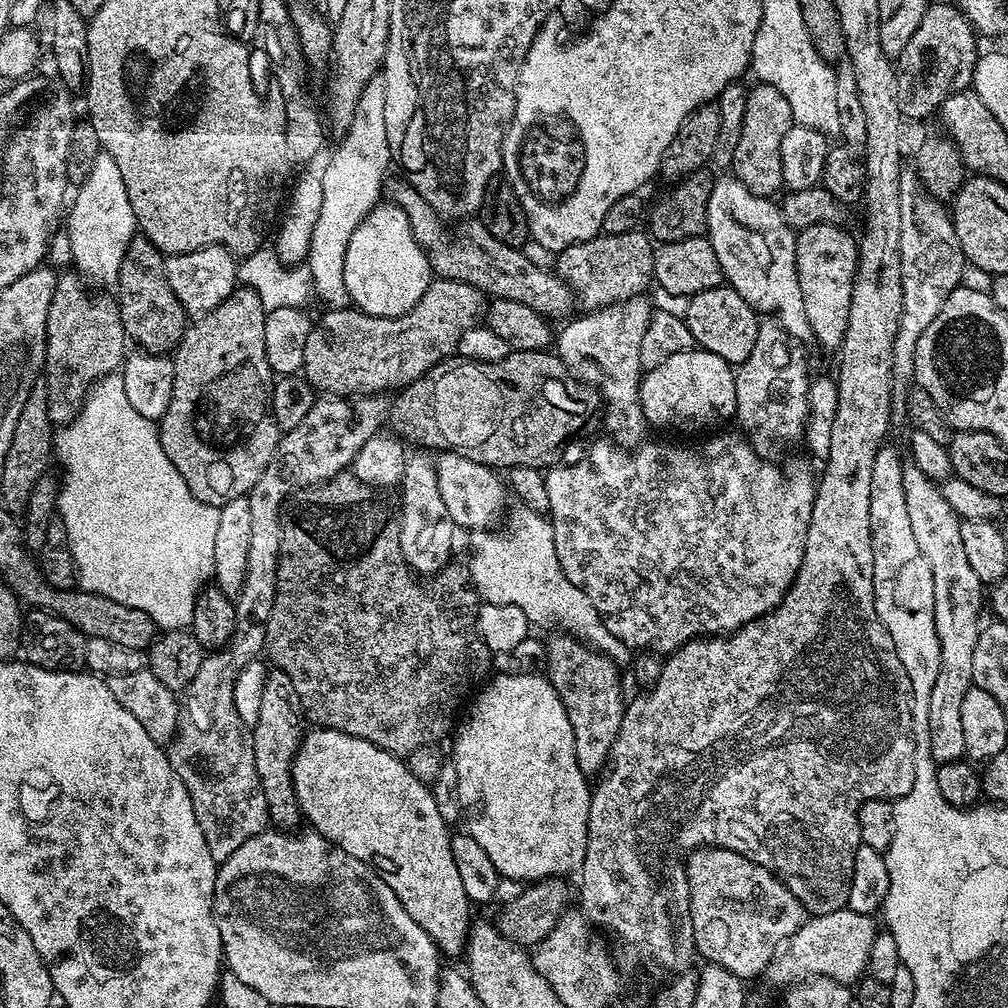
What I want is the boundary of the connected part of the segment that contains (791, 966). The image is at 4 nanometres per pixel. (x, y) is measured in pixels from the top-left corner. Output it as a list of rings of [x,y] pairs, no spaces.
[[[849,908],[805,919],[802,927],[772,957],[766,969],[766,977],[770,983],[783,986],[795,985],[805,977],[855,985],[868,971],[870,946],[874,946],[878,931],[876,922],[873,917],[858,914]]]

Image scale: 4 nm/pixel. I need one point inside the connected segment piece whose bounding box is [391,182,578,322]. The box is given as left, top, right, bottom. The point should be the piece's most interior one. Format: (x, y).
(501, 271)

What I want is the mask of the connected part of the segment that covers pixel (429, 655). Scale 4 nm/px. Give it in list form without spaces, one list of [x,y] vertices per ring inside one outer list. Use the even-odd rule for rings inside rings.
[[[345,470],[336,476],[331,476],[329,480],[323,480],[320,484],[301,487],[285,500],[284,507],[280,510],[282,546],[278,554],[278,586],[274,594],[274,610],[270,610],[268,619],[266,656],[275,667],[290,677],[290,682],[294,682],[294,690],[298,690],[300,707],[313,725],[333,728],[354,738],[362,738],[382,750],[391,752],[394,756],[406,758],[411,752],[418,750],[418,746],[440,744],[443,736],[448,731],[449,733],[453,731],[466,701],[473,695],[477,685],[489,675],[493,667],[493,653],[489,652],[476,625],[476,615],[482,601],[476,595],[476,587],[472,584],[467,563],[450,562],[435,578],[423,580],[417,576],[409,568],[402,554],[400,505],[388,495],[387,491],[372,488],[366,482],[359,480],[355,472]]]

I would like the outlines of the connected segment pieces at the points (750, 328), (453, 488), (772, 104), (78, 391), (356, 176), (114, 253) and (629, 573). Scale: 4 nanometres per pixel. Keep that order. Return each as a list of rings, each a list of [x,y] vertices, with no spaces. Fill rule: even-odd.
[[[703,288],[701,292],[693,292],[687,297],[688,309],[682,312],[684,325],[690,330],[693,341],[701,349],[716,354],[728,364],[738,366],[750,358],[750,350],[754,350],[754,338],[758,338],[760,320],[757,312],[748,305],[746,298],[732,288]]]
[[[442,452],[435,457],[436,477],[438,478],[438,490],[442,490],[442,502],[446,502],[446,510],[450,510],[450,518],[456,523],[457,529],[464,530],[488,530],[492,523],[504,512],[504,496],[506,497],[506,484],[500,480],[493,469],[485,464],[470,462],[470,458],[462,458],[462,454]]]
[[[757,83],[748,88],[746,98],[746,118],[742,118],[742,135],[738,138],[738,147],[734,150],[731,171],[735,179],[746,186],[755,196],[775,197],[776,191],[784,188],[782,178],[782,138],[794,127],[790,102],[778,90],[769,84]]]
[[[69,270],[69,272],[60,272],[56,278],[56,285],[54,286],[54,298],[50,298],[50,306],[48,307],[48,317],[46,318],[46,342],[44,343],[44,367],[42,369],[43,379],[48,379],[46,383],[46,395],[48,398],[48,413],[52,419],[53,425],[63,426],[69,424],[79,412],[81,404],[84,402],[85,396],[88,395],[89,388],[96,383],[97,380],[101,380],[104,376],[109,376],[115,373],[117,369],[123,365],[126,359],[126,351],[124,352],[124,344],[126,345],[126,337],[124,334],[124,327],[120,321],[120,305],[115,299],[106,296],[96,296],[91,300],[86,293],[80,289],[81,277],[77,275],[75,271]]]
[[[383,79],[372,80],[362,90],[362,98],[358,98],[358,110],[354,110],[354,122],[342,137],[342,142],[337,144],[340,145],[336,153],[318,172],[322,182],[322,210],[310,238],[306,267],[312,275],[313,293],[317,297],[321,296],[332,308],[343,308],[349,303],[344,281],[346,246],[354,230],[358,230],[360,223],[381,201],[384,167],[388,159],[391,161],[394,156],[386,134],[386,86]]]
[[[101,150],[98,158],[94,158],[94,166],[90,166],[90,174],[79,181],[77,188],[80,189],[73,200],[71,197],[66,212],[68,248],[76,263],[75,271],[86,280],[88,278],[92,282],[115,285],[128,244],[138,232],[134,210],[130,206],[130,194],[126,194],[126,182],[122,182],[118,162],[114,162],[108,152]]]
[[[712,436],[709,440],[704,440],[701,444],[648,444],[641,443],[639,446],[629,450],[627,447],[621,446],[611,439],[603,438],[581,460],[576,460],[573,464],[567,462],[561,463],[559,466],[553,466],[546,472],[546,491],[550,493],[550,506],[547,515],[552,522],[554,530],[554,550],[558,550],[558,562],[562,566],[562,574],[566,574],[566,578],[570,578],[570,582],[574,582],[574,586],[578,586],[578,590],[582,590],[582,594],[586,594],[586,598],[590,598],[590,602],[594,602],[594,610],[598,610],[600,621],[606,626],[606,630],[610,630],[610,634],[614,634],[614,638],[618,638],[622,643],[633,650],[639,648],[653,648],[656,652],[664,652],[663,654],[671,654],[676,649],[682,647],[687,640],[697,638],[707,638],[710,636],[720,636],[721,634],[731,634],[736,632],[743,624],[749,624],[757,616],[764,616],[772,609],[776,608],[784,596],[788,593],[788,585],[794,582],[794,578],[798,574],[798,570],[802,566],[802,558],[804,557],[804,539],[806,538],[806,530],[810,526],[810,514],[814,506],[814,498],[816,497],[817,477],[812,476],[812,472],[808,469],[808,464],[804,460],[796,460],[793,464],[788,464],[784,468],[784,476],[780,473],[780,468],[776,464],[771,464],[768,460],[756,456],[756,452],[743,440],[745,437],[740,436]]]

